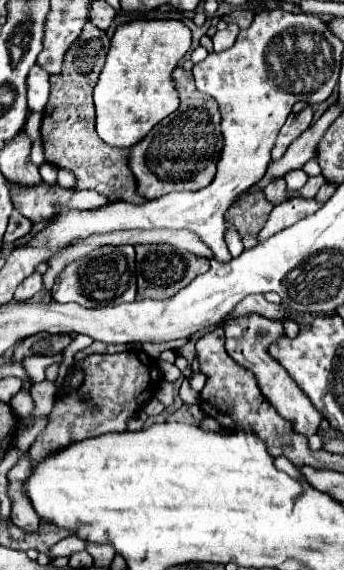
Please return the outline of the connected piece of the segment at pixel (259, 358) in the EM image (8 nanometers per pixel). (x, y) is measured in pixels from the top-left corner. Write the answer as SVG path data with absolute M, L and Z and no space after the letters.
M250 314L250 316L242 316L242 318L224 320L224 332L226 332L226 350L228 350L228 354L240 366L248 368L256 376L260 392L276 408L276 412L280 416L284 416L292 424L294 432L304 434L304 436L316 434L318 428L320 428L320 422L324 420L322 412L318 412L314 408L314 404L310 402L310 398L298 388L298 384L290 378L290 374L276 360L272 360L272 356L268 356L268 346L284 334L282 322L274 324L272 320L268 320L264 316Z

